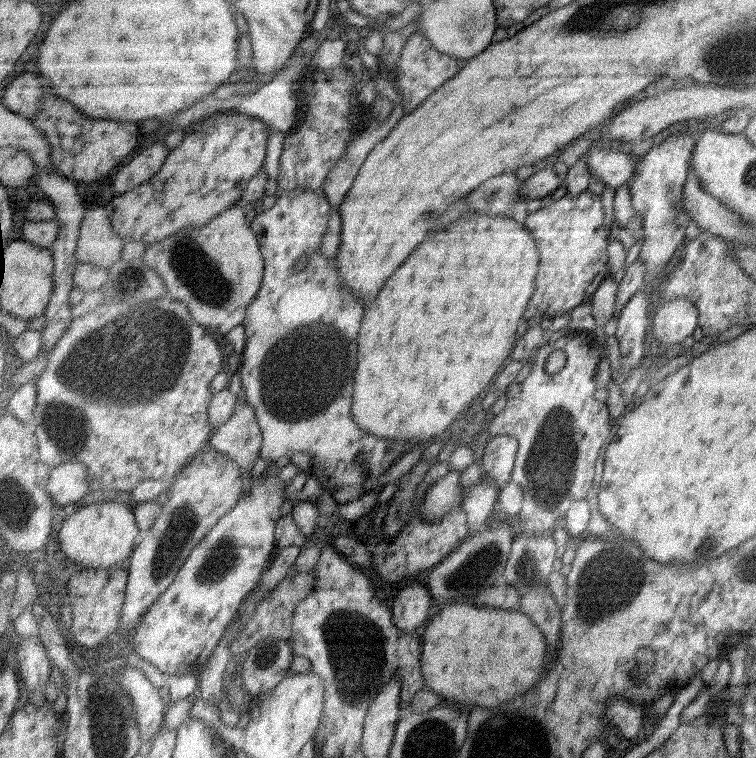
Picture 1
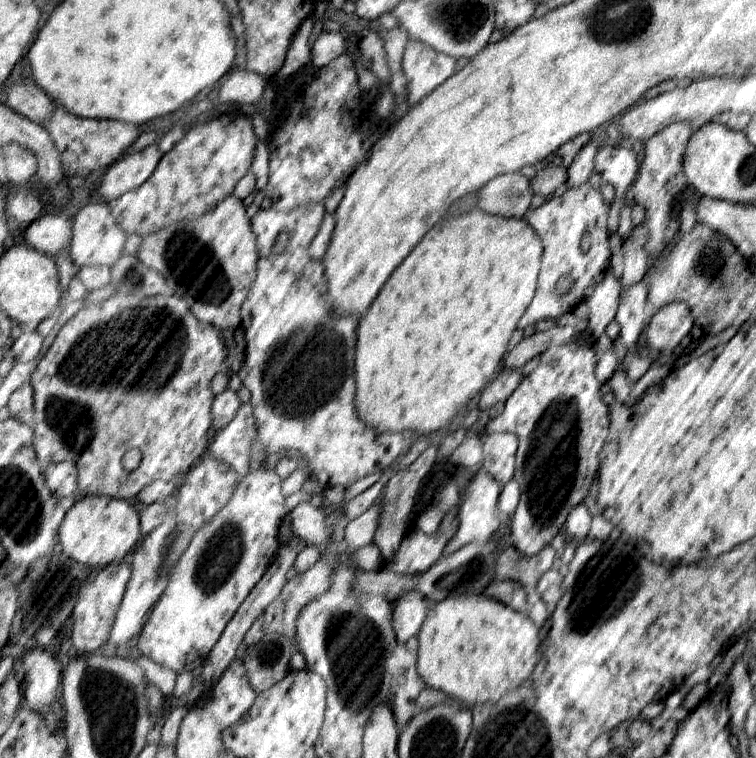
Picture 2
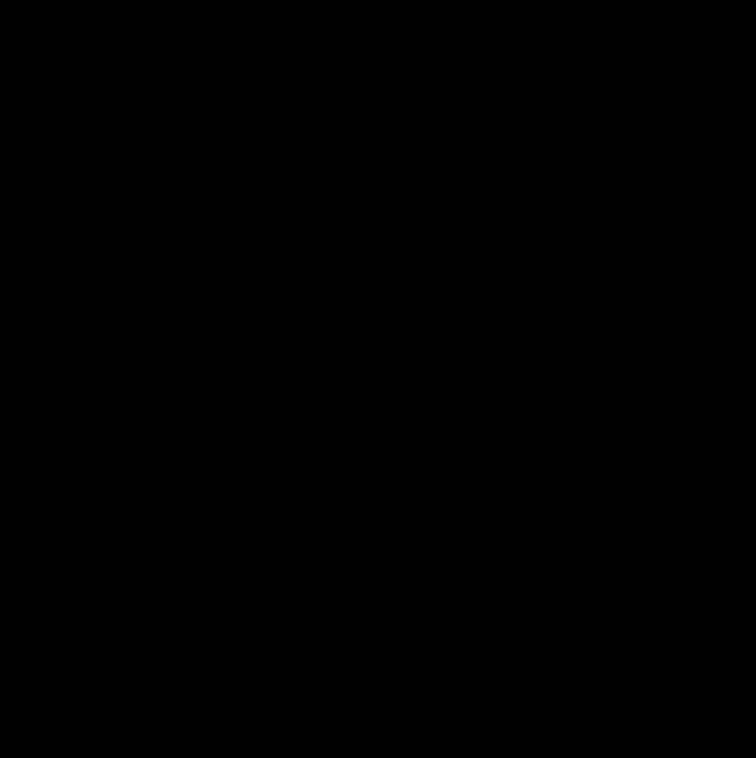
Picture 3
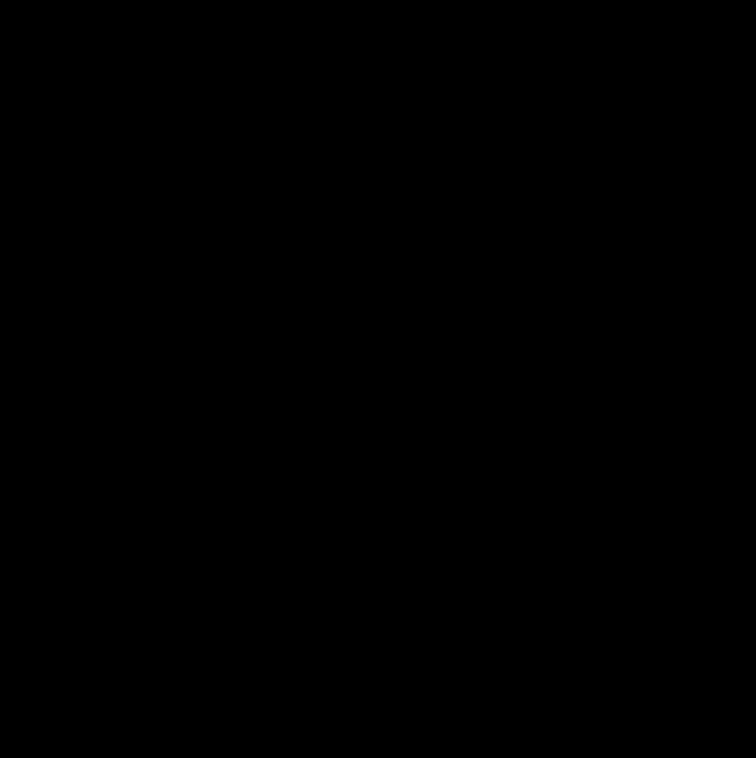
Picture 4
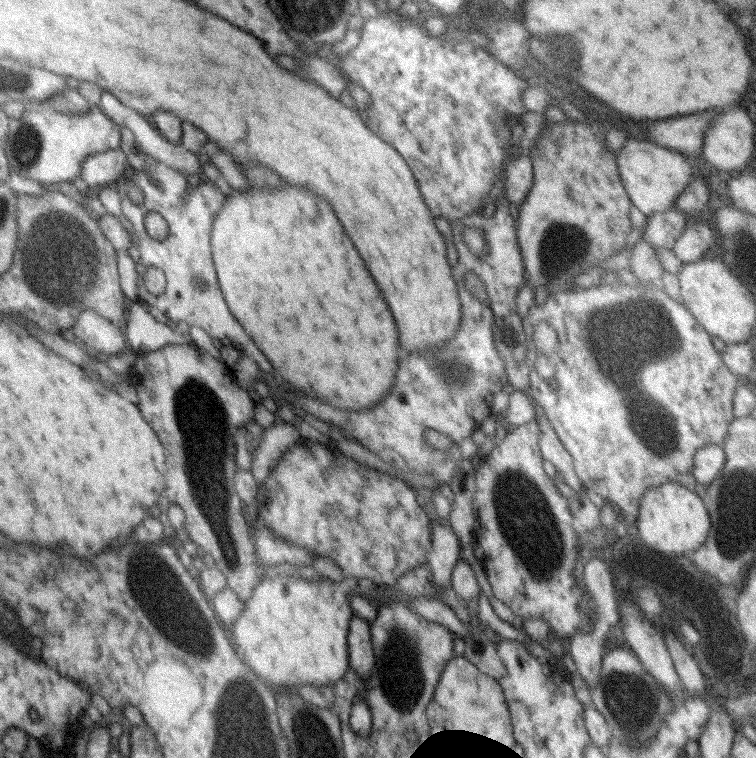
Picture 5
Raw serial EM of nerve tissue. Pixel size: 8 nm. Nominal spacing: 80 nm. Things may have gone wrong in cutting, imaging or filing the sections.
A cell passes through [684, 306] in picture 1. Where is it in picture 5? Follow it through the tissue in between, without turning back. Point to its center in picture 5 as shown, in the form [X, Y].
[97, 332]

